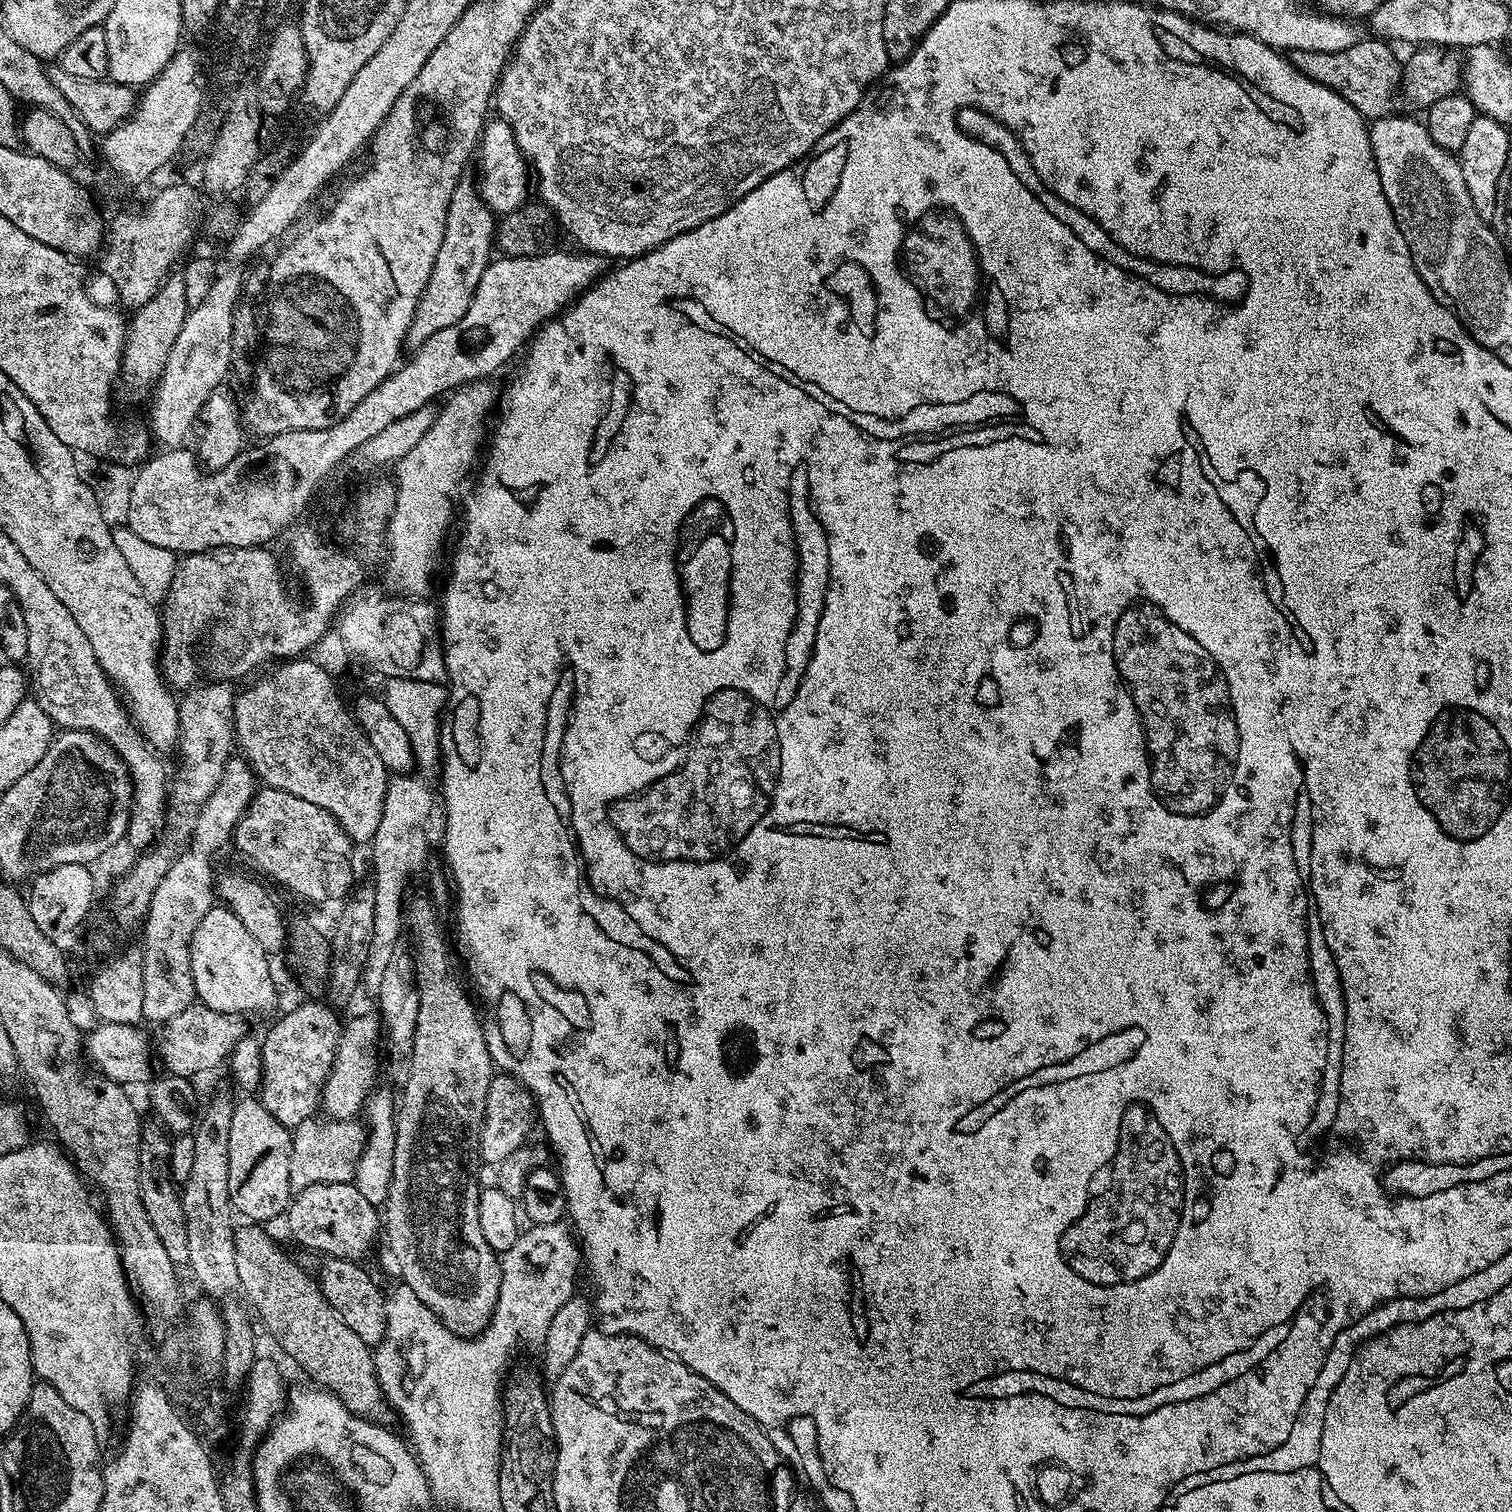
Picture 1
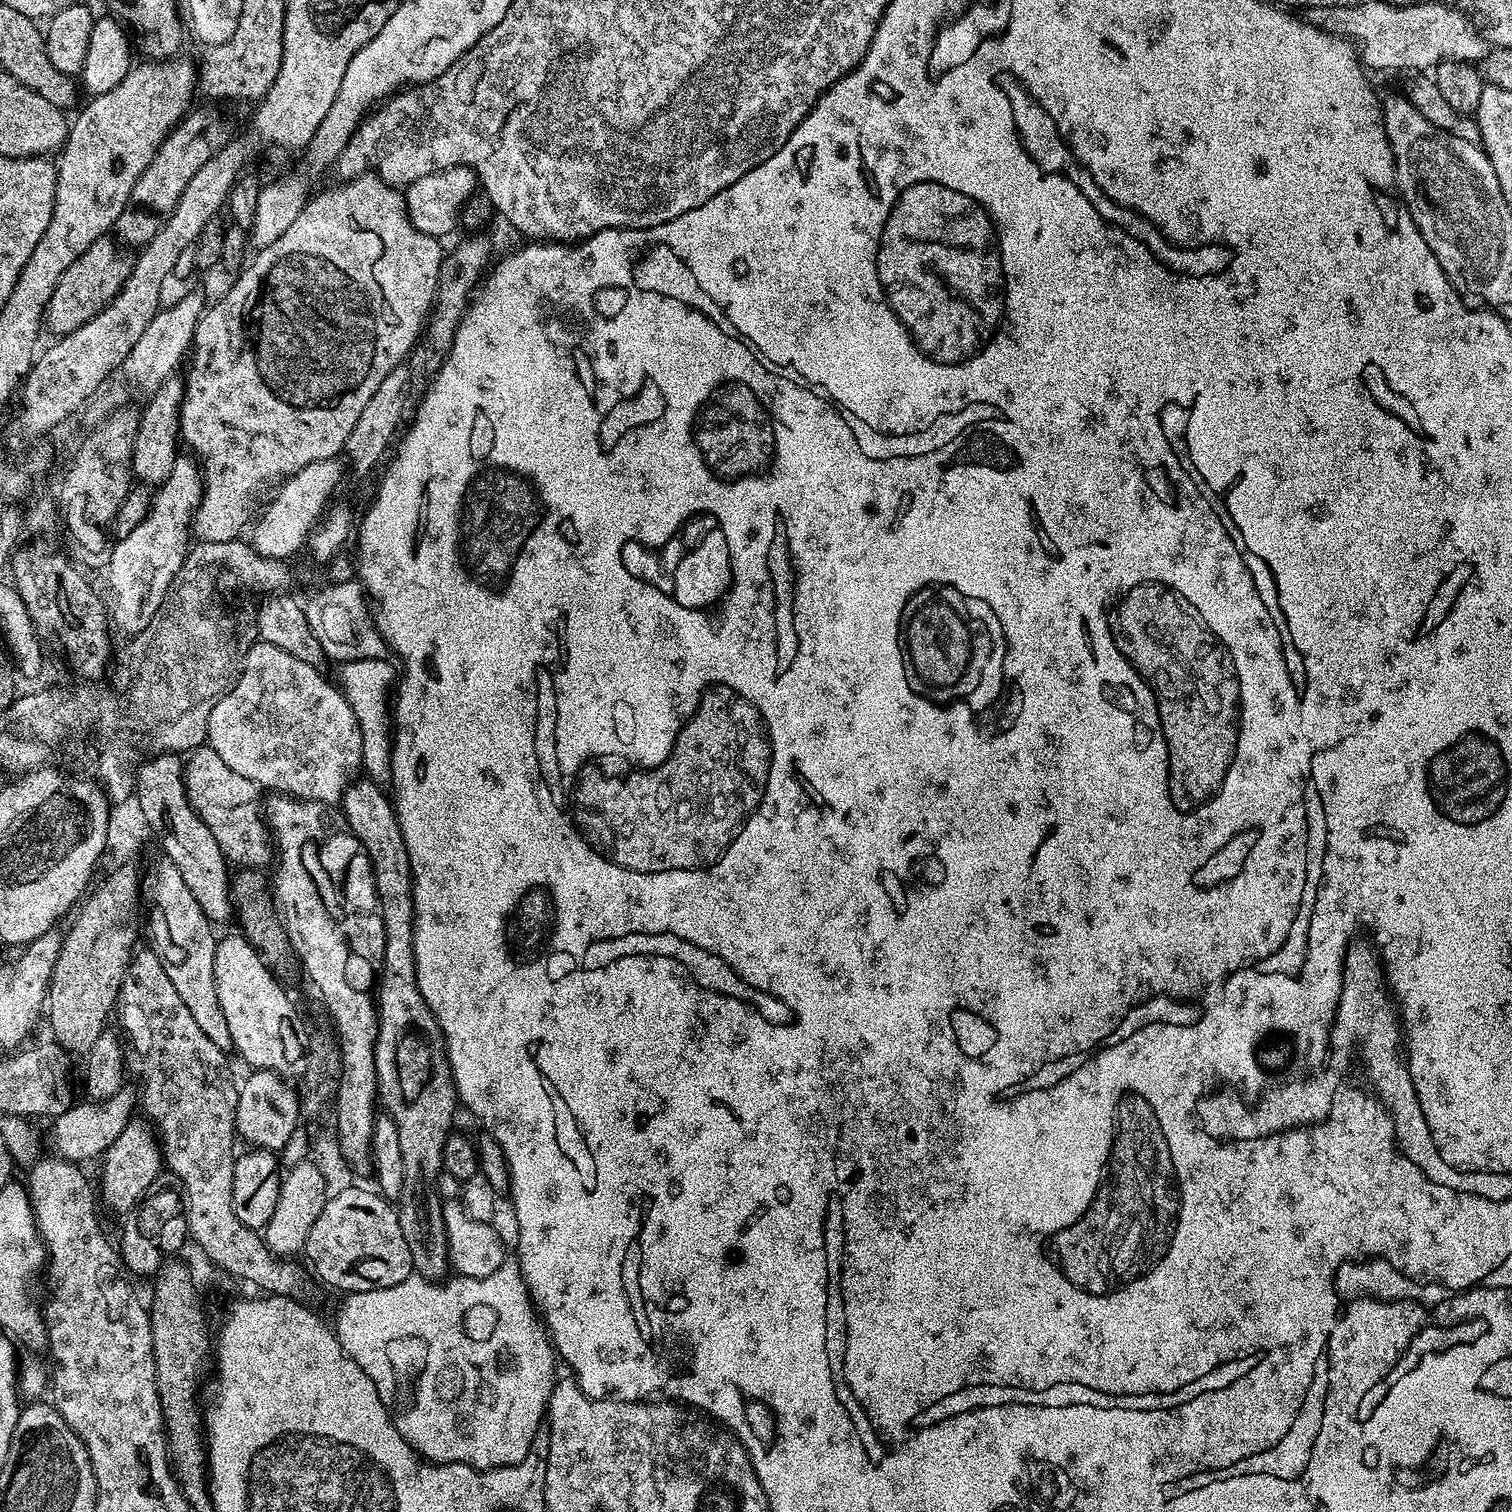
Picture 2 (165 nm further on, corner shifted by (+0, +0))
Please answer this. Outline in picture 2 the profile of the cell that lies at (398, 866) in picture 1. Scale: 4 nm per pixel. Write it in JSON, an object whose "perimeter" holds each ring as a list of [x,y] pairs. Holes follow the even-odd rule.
{"perimeter":[[[386,658],[360,659],[341,665],[340,688],[351,706],[362,734],[362,768],[367,779],[386,786],[392,778],[392,719],[390,693],[395,685],[398,672]]]}

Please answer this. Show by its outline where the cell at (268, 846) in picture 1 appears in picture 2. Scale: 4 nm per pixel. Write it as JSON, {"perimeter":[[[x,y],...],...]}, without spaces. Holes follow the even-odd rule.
{"perimeter":[[[209,744],[200,745],[189,752],[183,773],[188,804],[209,827],[225,859],[239,867],[263,869],[264,864],[271,865],[274,844],[262,819],[258,798],[256,802],[256,783],[228,767]]]}

